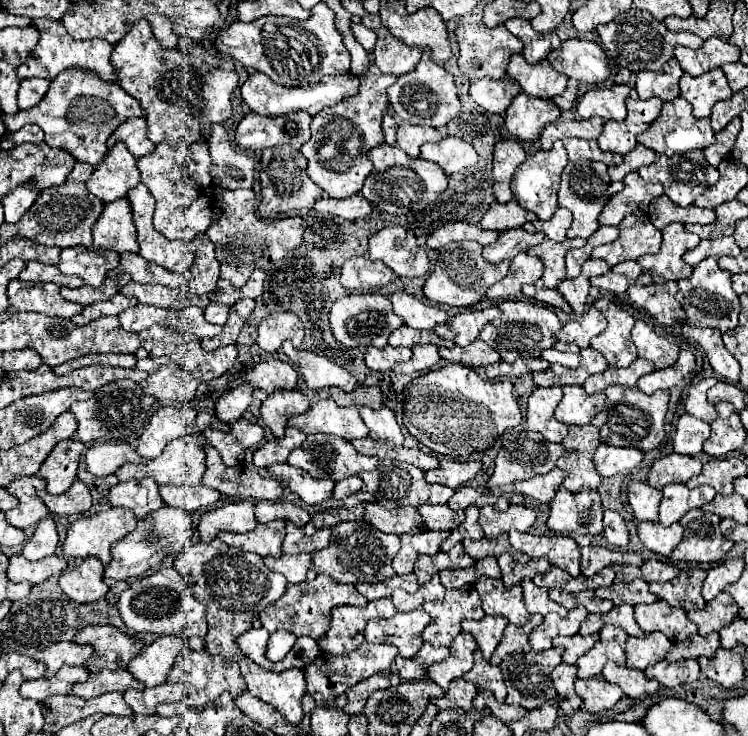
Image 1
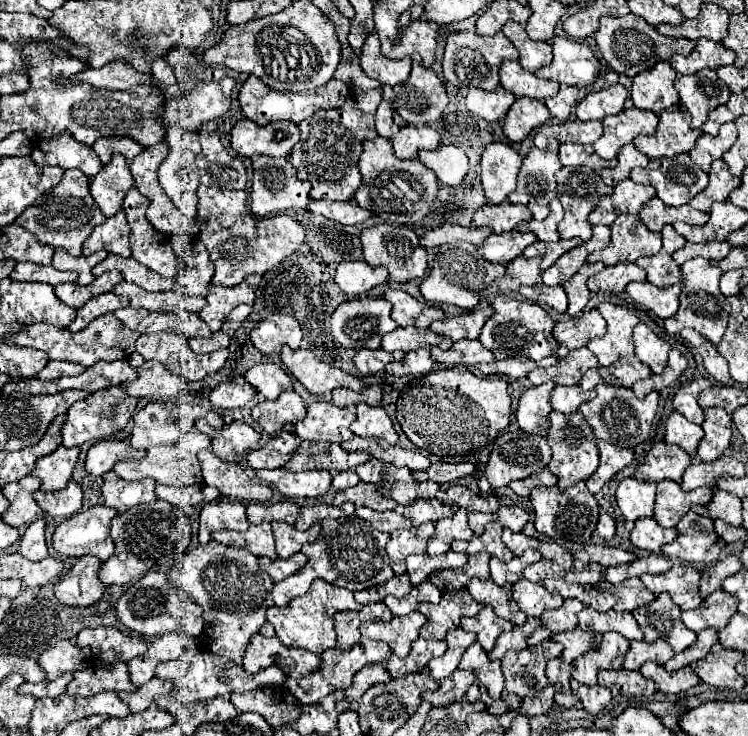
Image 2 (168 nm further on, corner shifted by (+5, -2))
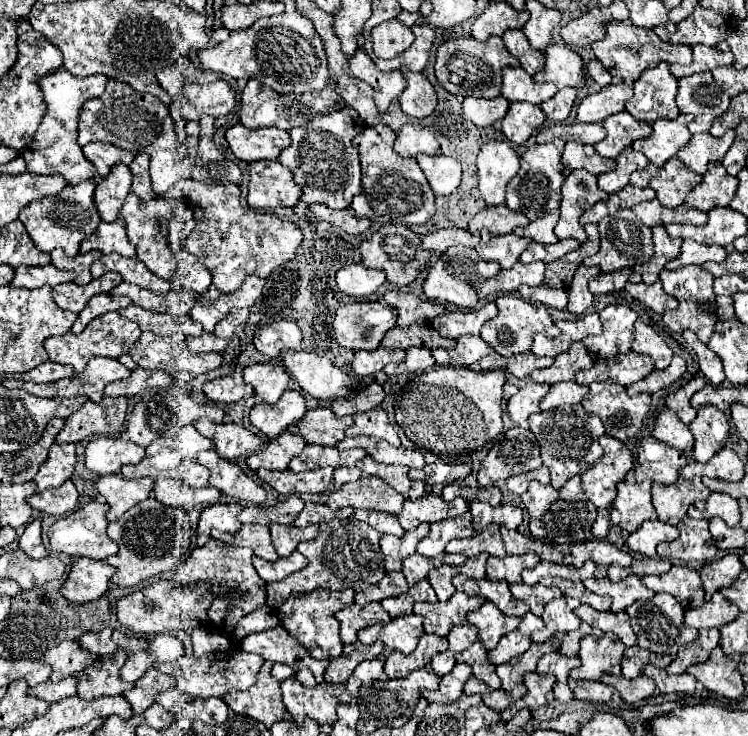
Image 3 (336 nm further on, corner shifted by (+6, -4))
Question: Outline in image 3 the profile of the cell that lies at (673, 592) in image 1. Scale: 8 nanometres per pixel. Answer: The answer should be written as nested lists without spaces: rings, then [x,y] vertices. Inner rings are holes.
[[[674,564],[670,568],[670,572],[660,574],[660,576],[644,576],[642,582],[652,592],[672,594],[686,610],[700,608],[706,602],[700,572],[694,568],[688,568],[688,566]]]

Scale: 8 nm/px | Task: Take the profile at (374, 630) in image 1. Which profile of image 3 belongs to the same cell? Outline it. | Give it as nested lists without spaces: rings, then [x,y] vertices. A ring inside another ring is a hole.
[[[408,614],[392,618],[388,624],[376,624],[358,630],[358,640],[364,644],[384,642],[390,650],[400,650],[402,654],[410,654],[416,646],[422,630],[422,616]]]

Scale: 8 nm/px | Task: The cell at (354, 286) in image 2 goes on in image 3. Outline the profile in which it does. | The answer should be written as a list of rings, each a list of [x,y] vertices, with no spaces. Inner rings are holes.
[[[350,264],[338,270],[336,284],[348,296],[370,296],[386,282],[386,274],[382,270],[366,268],[364,264]]]

